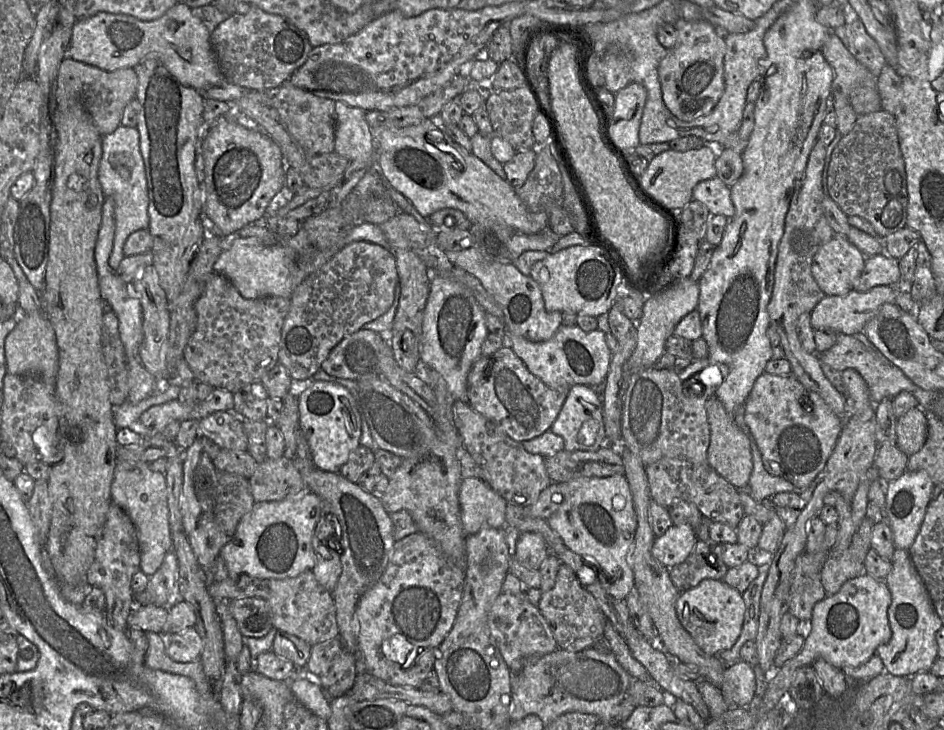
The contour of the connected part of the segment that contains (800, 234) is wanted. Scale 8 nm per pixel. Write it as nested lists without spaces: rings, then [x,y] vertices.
[[[817,139],[808,157],[801,177],[795,182],[789,209],[784,223],[784,232],[779,242],[774,273],[774,287],[768,305],[770,325],[778,332],[785,358],[789,360],[792,374],[808,390],[819,394],[831,410],[844,422],[847,417],[847,400],[827,379],[817,353],[807,352],[799,339],[797,324],[803,313],[811,313],[813,308],[826,296],[812,274],[812,261],[817,251],[834,235],[823,209],[825,193],[822,174],[827,146]]]

